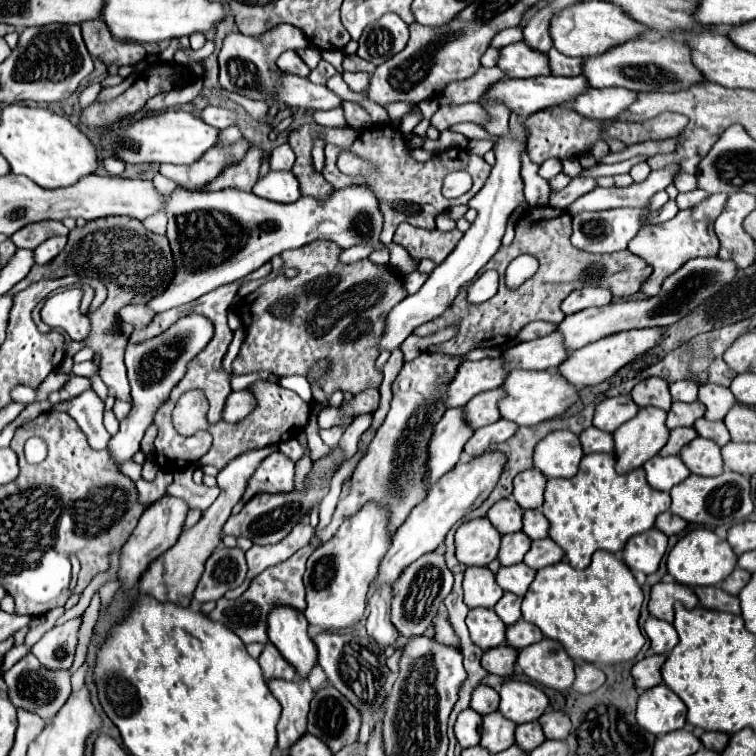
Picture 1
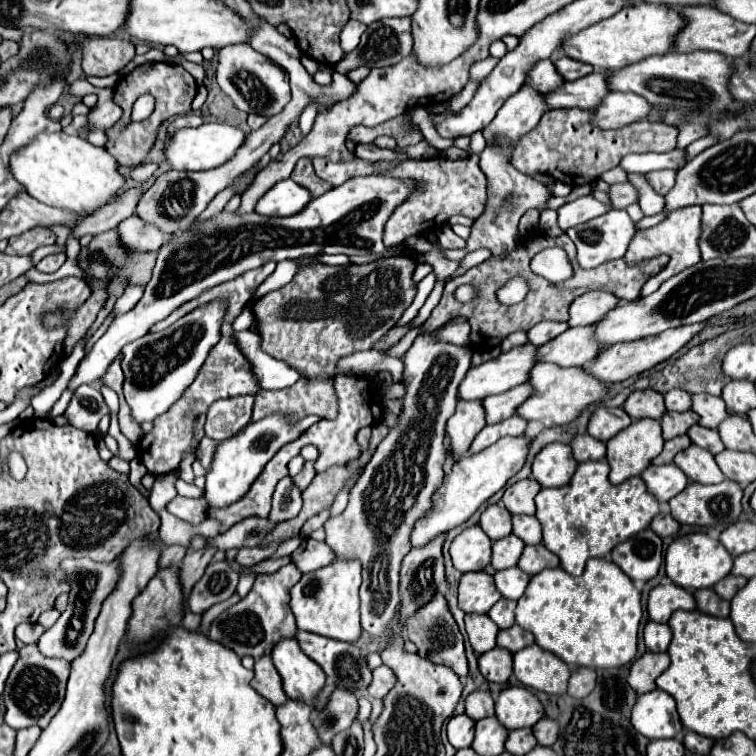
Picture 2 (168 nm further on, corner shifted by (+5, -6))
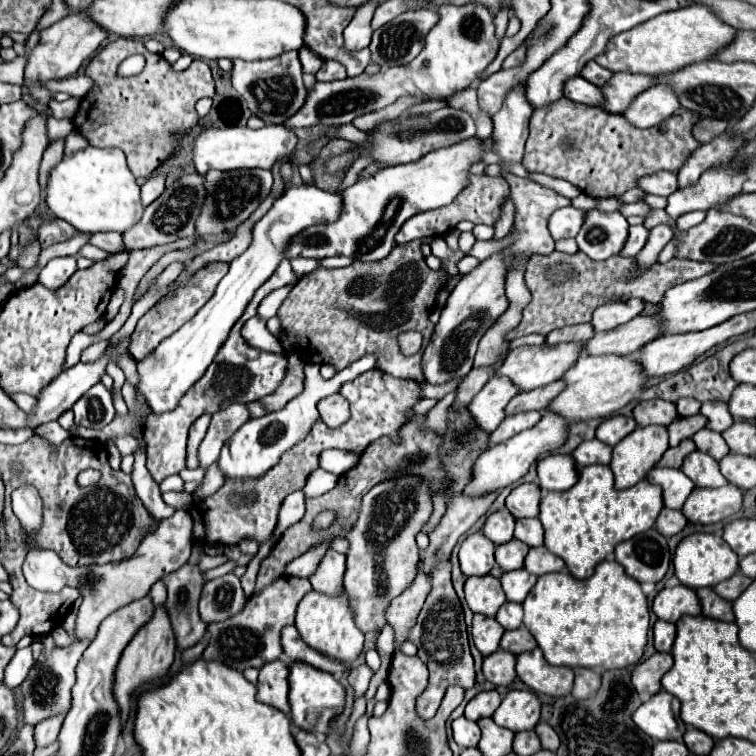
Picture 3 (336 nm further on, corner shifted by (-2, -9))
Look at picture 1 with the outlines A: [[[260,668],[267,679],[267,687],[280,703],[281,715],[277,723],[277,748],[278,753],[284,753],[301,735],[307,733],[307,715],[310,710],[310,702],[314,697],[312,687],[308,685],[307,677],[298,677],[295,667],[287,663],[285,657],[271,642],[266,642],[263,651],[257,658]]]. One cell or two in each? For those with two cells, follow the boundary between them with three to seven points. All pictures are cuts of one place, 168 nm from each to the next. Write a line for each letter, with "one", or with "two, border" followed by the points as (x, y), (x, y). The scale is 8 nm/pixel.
A: two, border (297, 677), (292, 680), (277, 677), (267, 680)

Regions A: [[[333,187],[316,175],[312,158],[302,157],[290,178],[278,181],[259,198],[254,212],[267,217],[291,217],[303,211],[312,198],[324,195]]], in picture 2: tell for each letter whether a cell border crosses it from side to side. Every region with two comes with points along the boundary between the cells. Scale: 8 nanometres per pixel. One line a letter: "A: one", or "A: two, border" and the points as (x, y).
A: two, border (289, 178), (304, 186), (311, 193), (312, 197)

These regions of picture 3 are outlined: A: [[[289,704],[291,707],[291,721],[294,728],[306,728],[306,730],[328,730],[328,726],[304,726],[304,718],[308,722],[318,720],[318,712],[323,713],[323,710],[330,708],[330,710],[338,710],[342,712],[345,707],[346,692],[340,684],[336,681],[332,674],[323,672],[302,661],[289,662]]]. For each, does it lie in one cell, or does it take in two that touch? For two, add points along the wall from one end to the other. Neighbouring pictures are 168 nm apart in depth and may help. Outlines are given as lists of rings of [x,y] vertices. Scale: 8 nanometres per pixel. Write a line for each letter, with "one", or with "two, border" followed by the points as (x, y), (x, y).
A: one

